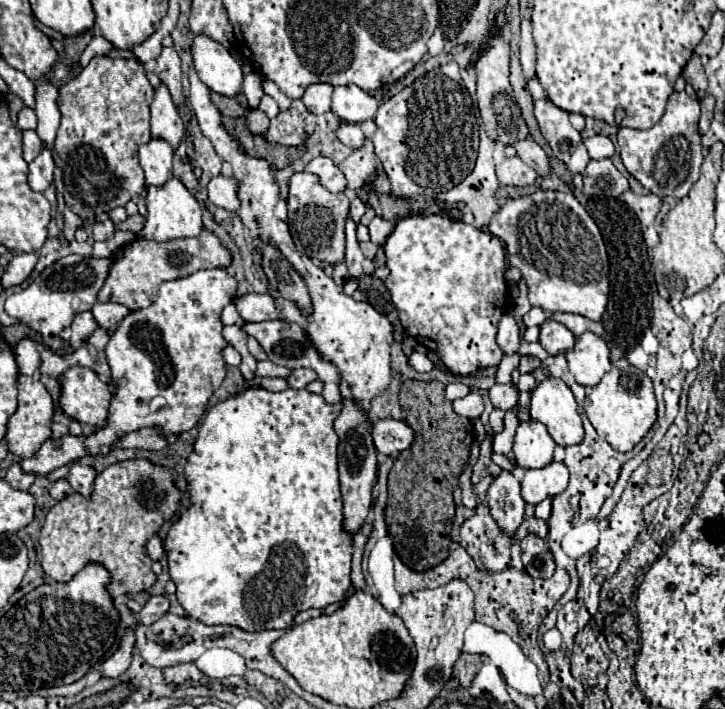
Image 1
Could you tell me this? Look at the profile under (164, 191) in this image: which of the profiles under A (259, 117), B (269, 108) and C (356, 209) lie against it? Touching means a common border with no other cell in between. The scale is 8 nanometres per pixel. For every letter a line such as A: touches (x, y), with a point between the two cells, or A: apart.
A: apart
B: apart
C: apart

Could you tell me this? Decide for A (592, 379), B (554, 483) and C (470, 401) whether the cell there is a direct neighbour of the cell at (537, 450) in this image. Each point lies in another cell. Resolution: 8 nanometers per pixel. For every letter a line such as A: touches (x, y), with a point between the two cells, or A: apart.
A: apart
B: touches (540, 467)
C: apart

